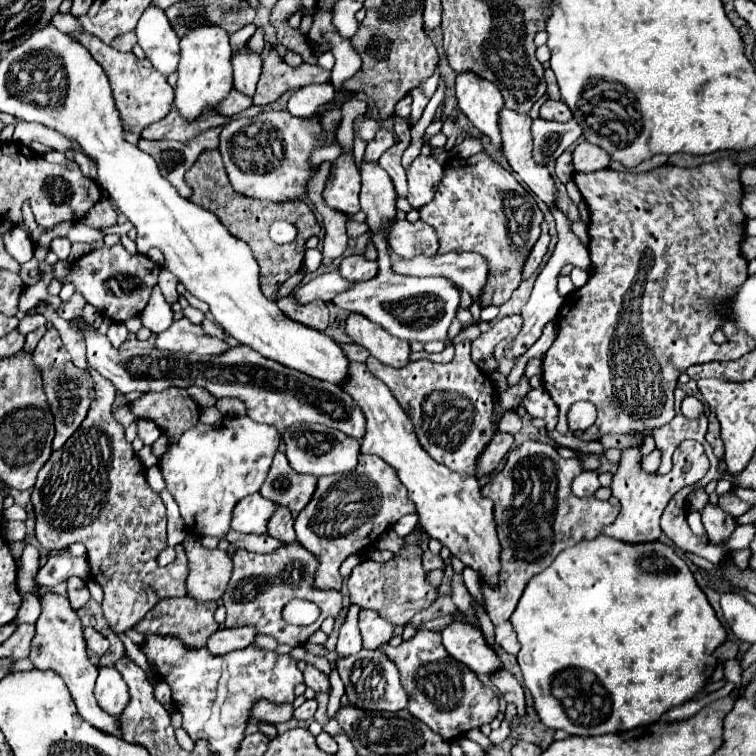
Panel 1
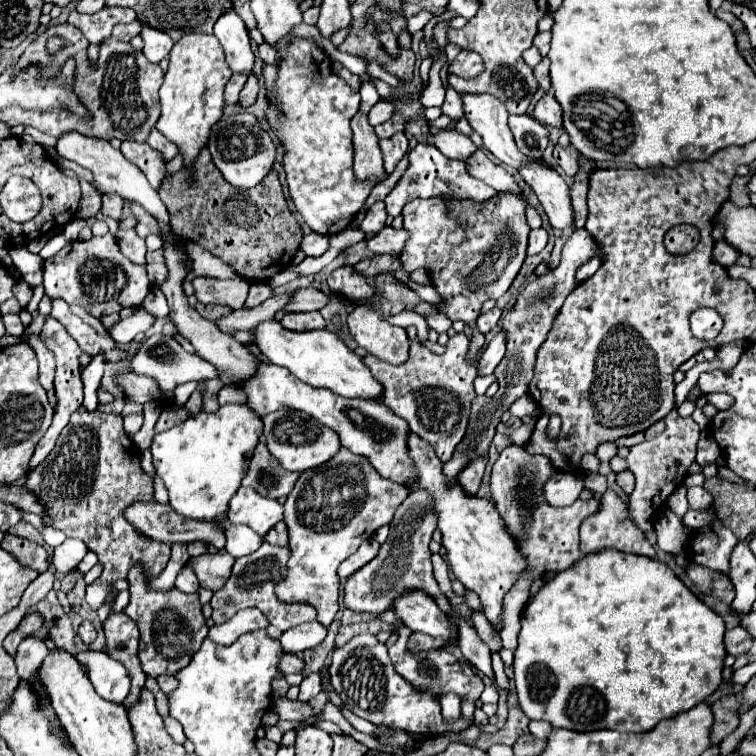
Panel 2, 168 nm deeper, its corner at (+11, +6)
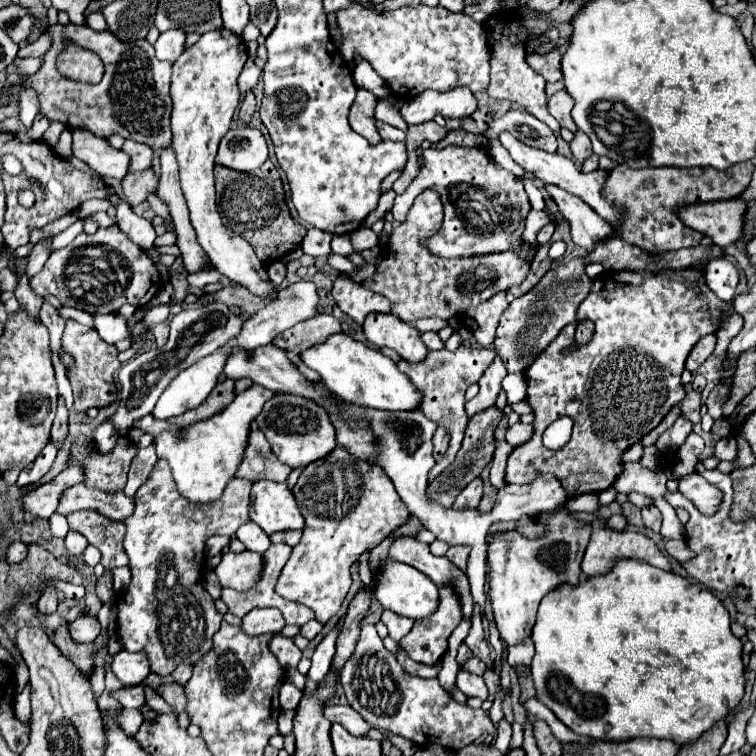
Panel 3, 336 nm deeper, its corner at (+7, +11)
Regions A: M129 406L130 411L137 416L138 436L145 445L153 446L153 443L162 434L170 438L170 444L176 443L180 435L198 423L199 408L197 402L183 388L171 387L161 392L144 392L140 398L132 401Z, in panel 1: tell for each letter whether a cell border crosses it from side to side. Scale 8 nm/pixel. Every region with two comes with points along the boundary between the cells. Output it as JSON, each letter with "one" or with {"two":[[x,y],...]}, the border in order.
{"A":{"two":[[137,418],[149,418],[162,433]]}}

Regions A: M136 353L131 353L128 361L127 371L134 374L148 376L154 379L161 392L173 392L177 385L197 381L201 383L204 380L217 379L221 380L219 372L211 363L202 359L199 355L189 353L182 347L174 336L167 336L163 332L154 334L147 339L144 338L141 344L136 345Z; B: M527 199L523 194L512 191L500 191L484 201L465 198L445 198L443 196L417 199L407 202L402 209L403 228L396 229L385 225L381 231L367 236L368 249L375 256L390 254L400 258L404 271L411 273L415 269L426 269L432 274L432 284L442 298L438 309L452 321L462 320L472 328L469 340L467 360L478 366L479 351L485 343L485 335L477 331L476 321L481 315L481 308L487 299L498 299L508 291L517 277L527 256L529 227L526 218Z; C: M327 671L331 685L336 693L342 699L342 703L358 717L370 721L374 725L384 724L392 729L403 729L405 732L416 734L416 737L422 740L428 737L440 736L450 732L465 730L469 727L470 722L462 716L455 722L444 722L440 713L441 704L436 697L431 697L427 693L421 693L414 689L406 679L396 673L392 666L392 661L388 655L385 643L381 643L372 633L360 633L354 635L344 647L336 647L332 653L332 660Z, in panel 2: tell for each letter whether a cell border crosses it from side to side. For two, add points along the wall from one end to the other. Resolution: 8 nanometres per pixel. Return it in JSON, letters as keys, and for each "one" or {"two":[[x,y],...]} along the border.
{"A":"one","B":{"two":[[402,228],[408,232],[408,237],[403,249],[398,254],[399,256]]},"C":"one"}

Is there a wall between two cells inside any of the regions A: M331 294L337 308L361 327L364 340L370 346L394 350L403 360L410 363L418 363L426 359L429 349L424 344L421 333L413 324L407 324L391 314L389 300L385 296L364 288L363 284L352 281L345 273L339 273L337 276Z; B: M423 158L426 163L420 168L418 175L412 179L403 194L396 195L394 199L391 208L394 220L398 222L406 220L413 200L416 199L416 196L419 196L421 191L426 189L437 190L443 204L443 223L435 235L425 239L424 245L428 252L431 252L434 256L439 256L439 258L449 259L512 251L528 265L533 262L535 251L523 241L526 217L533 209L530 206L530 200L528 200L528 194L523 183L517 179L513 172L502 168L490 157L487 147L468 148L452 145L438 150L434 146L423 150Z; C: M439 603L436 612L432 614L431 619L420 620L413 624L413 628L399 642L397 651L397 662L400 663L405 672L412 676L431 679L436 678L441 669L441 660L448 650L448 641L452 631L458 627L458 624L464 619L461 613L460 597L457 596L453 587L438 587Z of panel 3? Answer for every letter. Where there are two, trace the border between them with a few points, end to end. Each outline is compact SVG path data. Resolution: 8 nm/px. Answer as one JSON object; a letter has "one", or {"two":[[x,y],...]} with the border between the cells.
{"A":{"two":[[390,313],[372,312],[363,321],[361,326]]},"B":"one","C":{"two":[[399,649],[402,649],[419,663],[431,664],[437,661],[440,662]]}}

